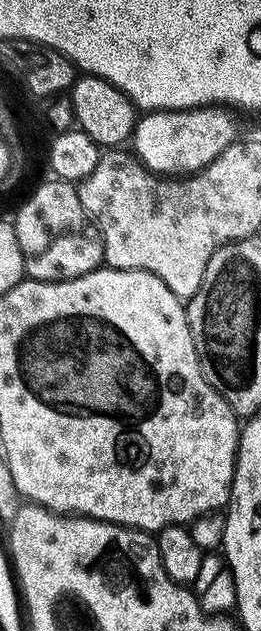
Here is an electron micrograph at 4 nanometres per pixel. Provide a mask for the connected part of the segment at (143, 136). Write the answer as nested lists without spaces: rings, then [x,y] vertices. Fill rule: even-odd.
[[[223,105],[187,107],[185,111],[150,111],[137,118],[130,147],[141,165],[155,175],[192,175],[237,142],[236,119],[232,115],[235,114]]]

